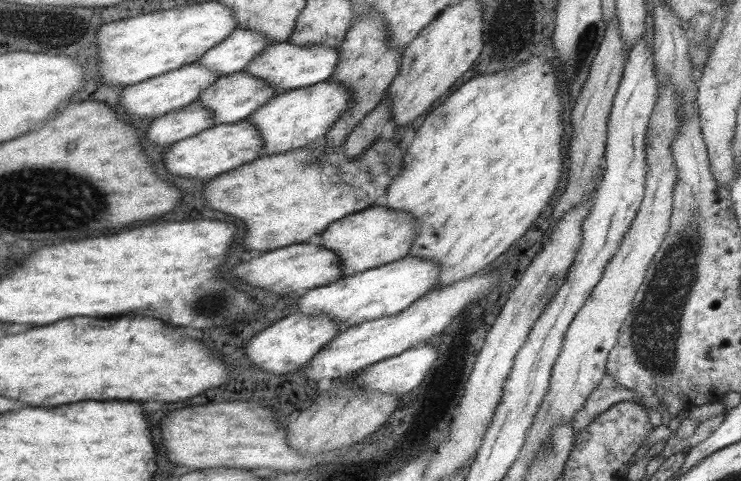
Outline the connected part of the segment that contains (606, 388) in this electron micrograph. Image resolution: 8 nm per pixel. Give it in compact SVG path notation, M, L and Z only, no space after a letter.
M605 374L604 378L597 384L597 388L592 391L588 399L585 399L584 406L575 412L572 424L576 434L579 434L579 430L583 430L591 420L611 405L635 399L633 390L619 386L617 382L613 382L613 379L615 378Z

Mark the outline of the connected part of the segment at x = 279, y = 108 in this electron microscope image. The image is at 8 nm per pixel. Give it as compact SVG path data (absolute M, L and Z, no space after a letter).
M323 81L308 87L285 91L269 99L263 107L257 108L247 117L249 123L257 128L263 141L261 156L283 154L298 148L307 148L323 140L333 123L351 104L347 87L335 81Z

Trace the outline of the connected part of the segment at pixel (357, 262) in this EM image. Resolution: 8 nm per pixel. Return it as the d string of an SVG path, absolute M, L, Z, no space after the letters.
M375 205L344 216L320 233L321 246L336 253L340 260L343 277L403 259L412 247L415 235L415 221L407 211L395 211Z

